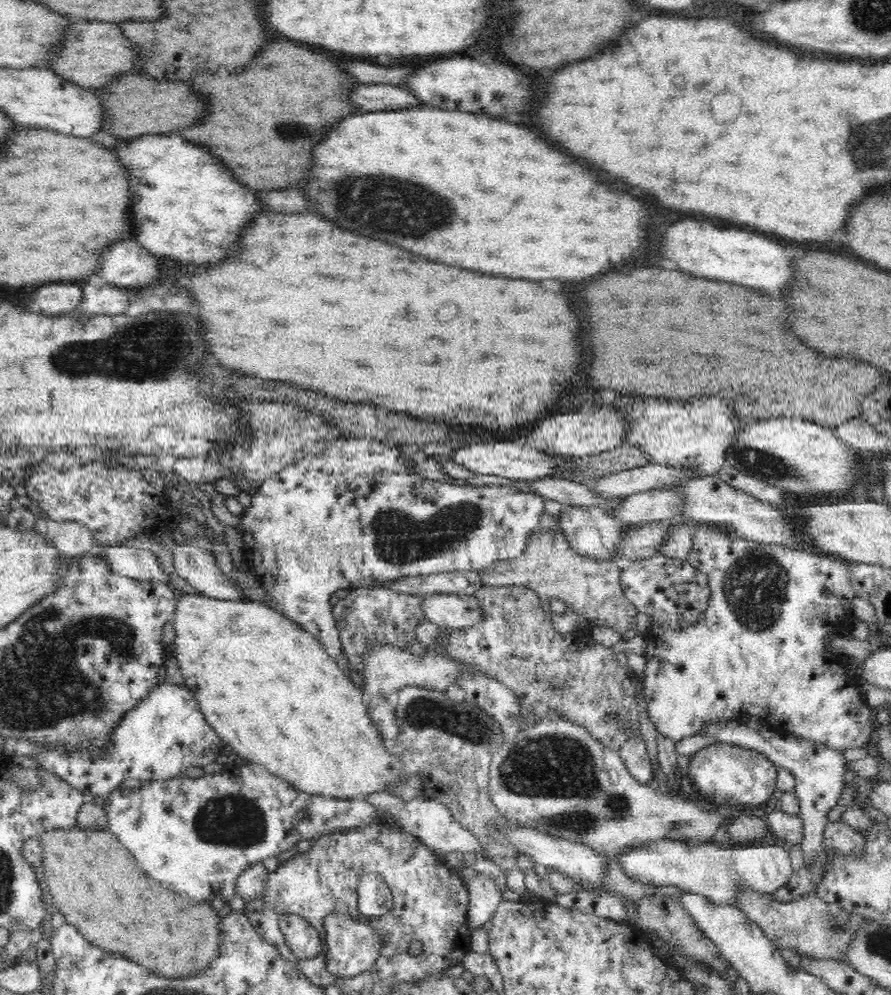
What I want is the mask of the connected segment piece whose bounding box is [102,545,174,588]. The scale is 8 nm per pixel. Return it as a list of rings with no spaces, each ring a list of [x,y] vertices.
[[[126,545],[108,546],[103,548],[102,556],[117,573],[135,578],[160,582],[173,587],[172,576],[162,566],[160,558],[149,549],[138,549]]]

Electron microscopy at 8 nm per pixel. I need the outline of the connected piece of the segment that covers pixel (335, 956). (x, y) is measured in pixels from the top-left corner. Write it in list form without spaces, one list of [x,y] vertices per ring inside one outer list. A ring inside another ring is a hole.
[[[328,914],[324,920],[324,928],[326,928],[326,945],[328,945],[326,967],[334,975],[353,977],[368,970],[379,955],[379,948],[383,945],[381,938],[375,935],[371,926],[358,922],[347,914]]]

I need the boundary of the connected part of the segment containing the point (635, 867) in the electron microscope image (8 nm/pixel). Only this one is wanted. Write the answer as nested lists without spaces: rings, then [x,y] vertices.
[[[668,839],[652,842],[642,849],[635,849],[620,858],[620,865],[634,877],[656,884],[656,886],[675,886],[681,890],[698,894],[709,898],[714,904],[720,906],[738,907],[740,899],[738,896],[742,892],[756,892],[770,894],[777,888],[784,886],[789,878],[794,874],[790,852],[782,846],[742,846],[715,845],[714,843],[704,843],[703,846],[689,846],[684,841],[672,841]]]

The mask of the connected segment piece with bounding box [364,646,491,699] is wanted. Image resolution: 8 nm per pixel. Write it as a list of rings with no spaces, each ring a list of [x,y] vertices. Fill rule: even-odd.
[[[376,646],[376,648],[374,648],[372,652],[370,652],[370,656],[366,656],[366,662],[364,663],[366,663],[366,672],[364,672],[364,676],[366,676],[366,687],[364,688],[364,691],[367,692],[370,699],[373,697],[379,697],[380,695],[386,698],[393,698],[396,692],[398,692],[398,690],[404,688],[405,686],[412,685],[421,686],[429,689],[436,689],[437,691],[445,691],[447,688],[450,688],[450,686],[456,685],[456,682],[458,682],[458,678],[462,678],[464,674],[469,674],[469,676],[478,676],[479,673],[482,673],[482,675],[486,675],[486,677],[491,678],[491,676],[487,676],[487,674],[483,674],[483,672],[480,672],[480,667],[478,667],[476,663],[464,663],[462,661],[458,661],[458,659],[452,659],[452,657],[448,657],[448,655],[444,654],[428,653],[426,654],[426,656],[416,656],[413,653],[411,653],[411,651],[395,650],[395,648],[391,648],[391,646]]]

